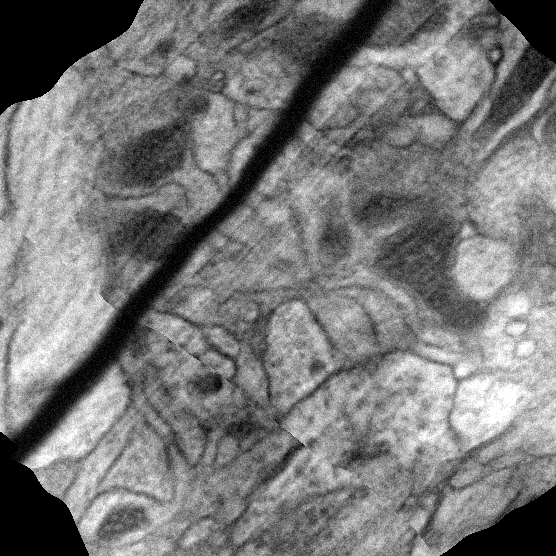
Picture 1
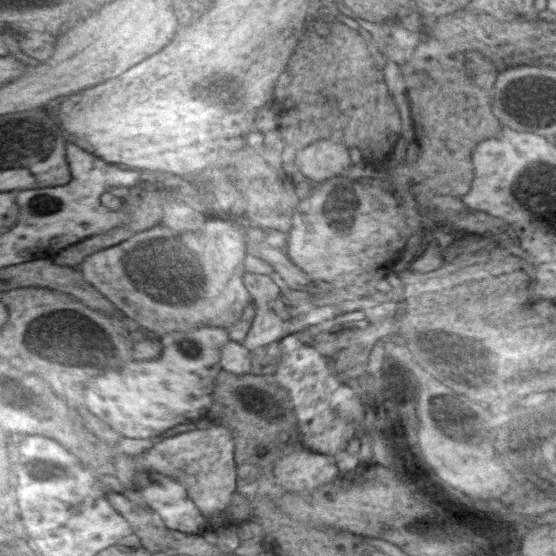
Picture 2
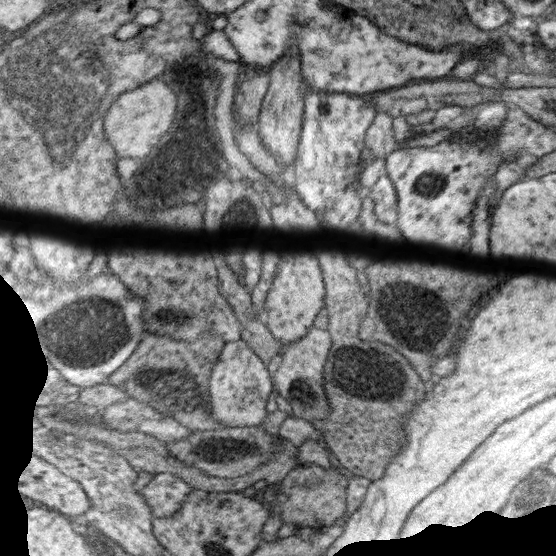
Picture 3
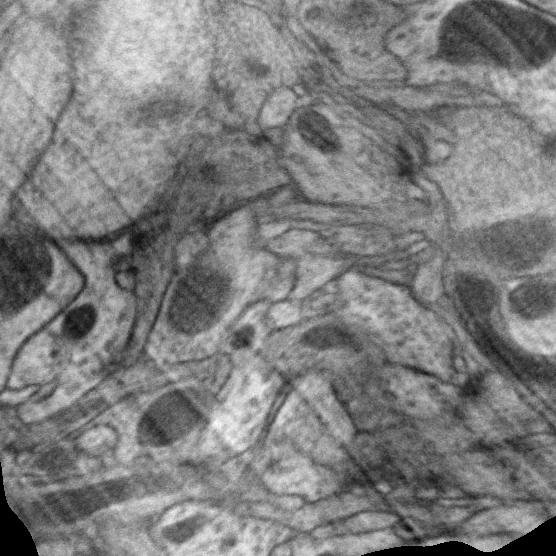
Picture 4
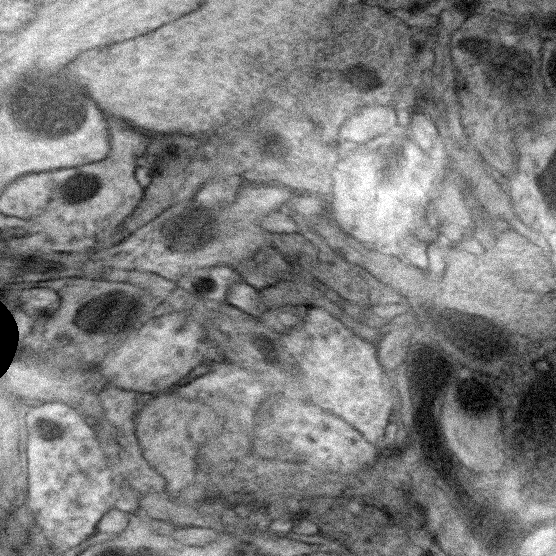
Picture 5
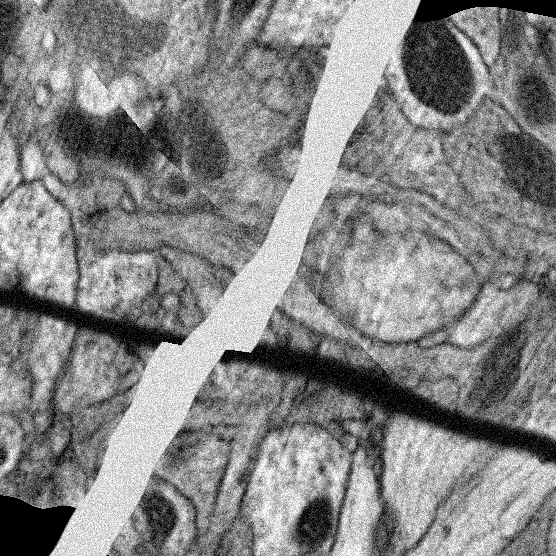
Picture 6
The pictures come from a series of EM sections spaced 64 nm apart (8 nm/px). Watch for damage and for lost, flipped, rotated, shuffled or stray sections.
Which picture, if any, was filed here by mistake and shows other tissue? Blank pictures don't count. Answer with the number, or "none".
none

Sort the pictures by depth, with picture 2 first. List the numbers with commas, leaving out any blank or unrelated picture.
2, 4, 5, 6, 1, 3

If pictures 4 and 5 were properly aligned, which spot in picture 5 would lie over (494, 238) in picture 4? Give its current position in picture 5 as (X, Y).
(466, 324)

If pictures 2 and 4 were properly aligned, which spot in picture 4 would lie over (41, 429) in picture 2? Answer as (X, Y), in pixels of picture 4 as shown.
(177, 498)

